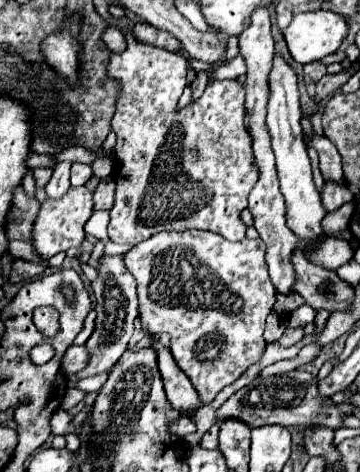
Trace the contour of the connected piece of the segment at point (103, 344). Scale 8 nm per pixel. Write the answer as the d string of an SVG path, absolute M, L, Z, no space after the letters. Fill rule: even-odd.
M104 255L98 263L98 279L92 283L92 291L96 297L96 329L86 341L88 349L88 363L78 373L68 373L66 383L68 387L76 387L80 379L92 377L98 373L108 371L120 355L126 351L128 339L134 333L134 319L138 317L138 299L136 299L136 281L128 273L128 269L122 263L122 255Z

